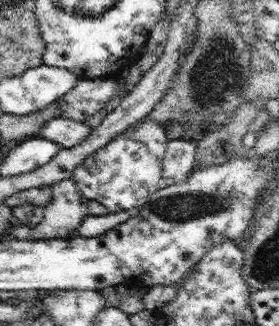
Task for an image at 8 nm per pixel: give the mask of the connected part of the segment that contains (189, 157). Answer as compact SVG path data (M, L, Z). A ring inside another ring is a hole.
M182 137L168 142L162 161L160 187L181 183L193 172L196 146Z

